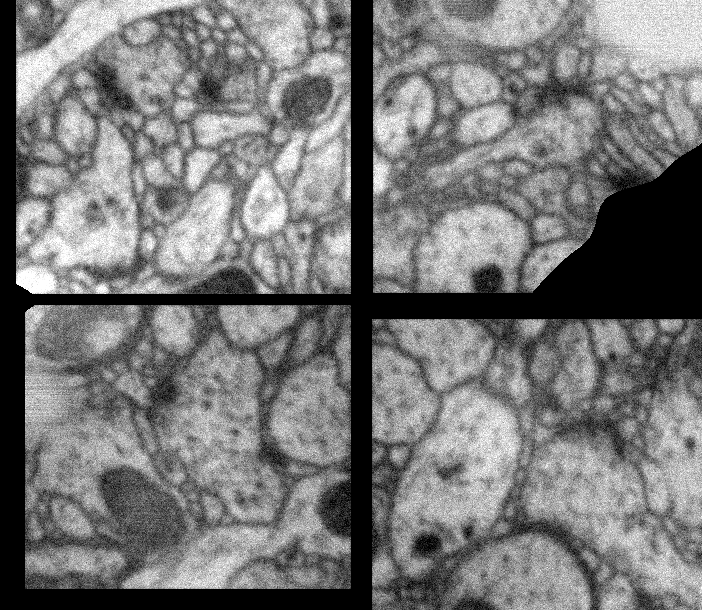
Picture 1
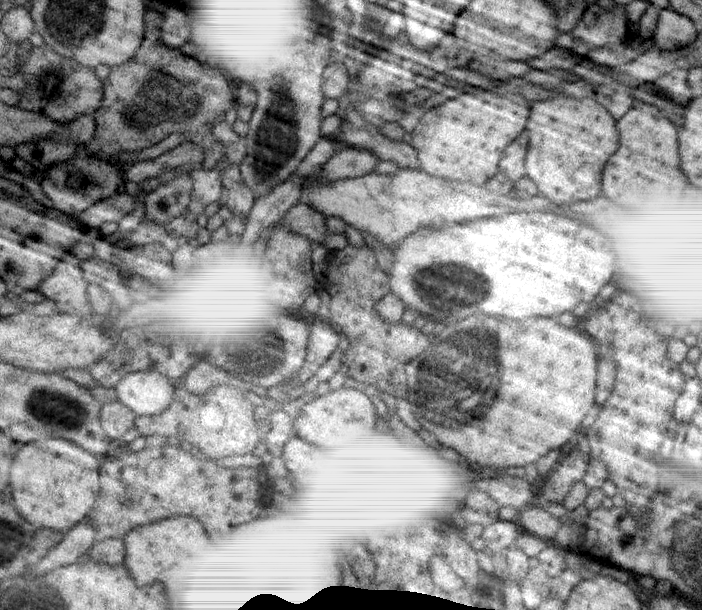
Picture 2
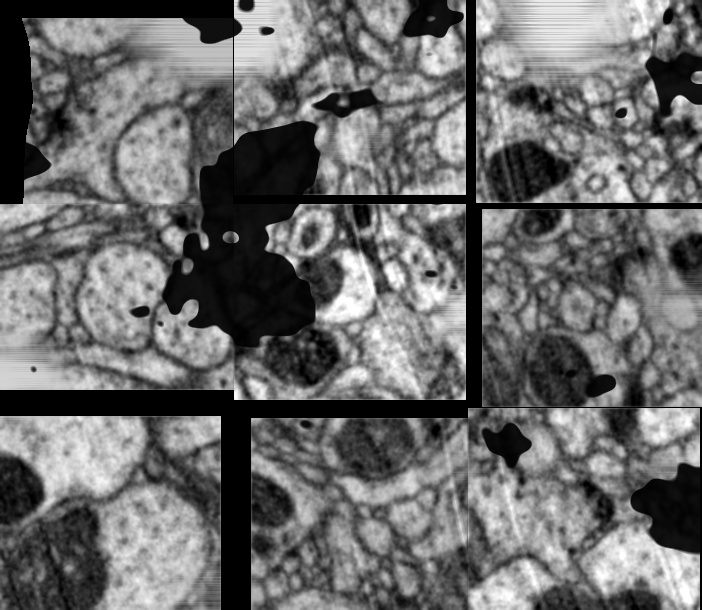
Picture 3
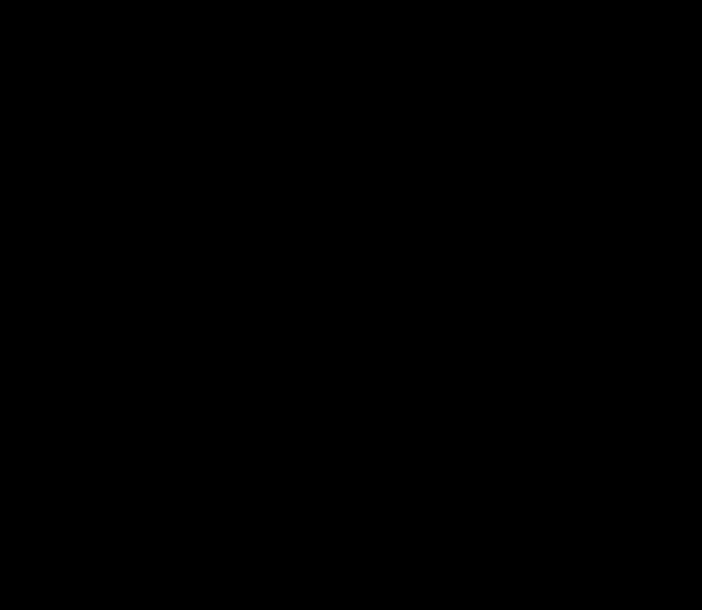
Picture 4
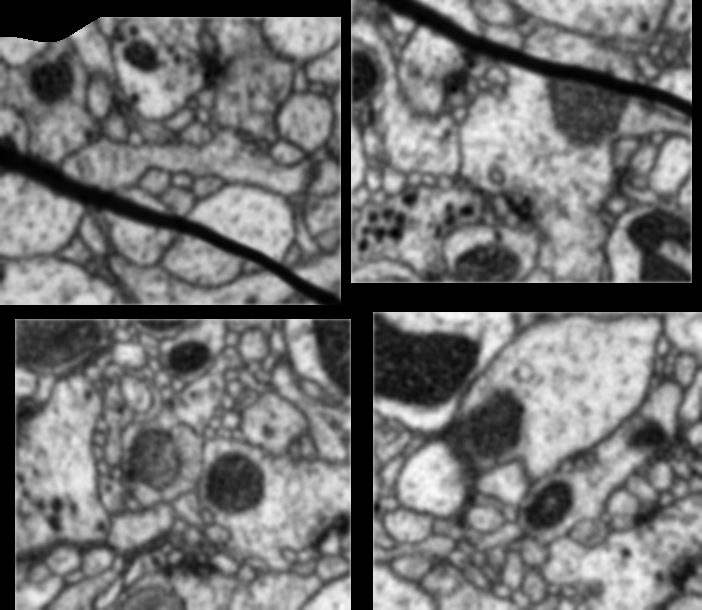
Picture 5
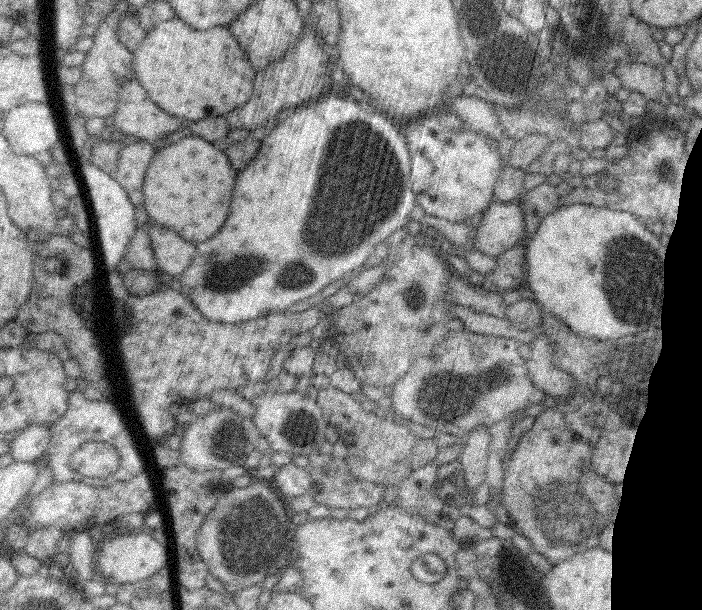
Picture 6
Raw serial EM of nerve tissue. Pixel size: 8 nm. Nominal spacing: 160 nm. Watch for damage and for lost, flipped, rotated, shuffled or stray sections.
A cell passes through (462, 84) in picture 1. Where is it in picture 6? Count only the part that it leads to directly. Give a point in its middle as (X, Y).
(502, 226)

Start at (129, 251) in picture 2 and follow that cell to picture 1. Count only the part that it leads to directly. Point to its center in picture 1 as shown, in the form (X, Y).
(210, 129)

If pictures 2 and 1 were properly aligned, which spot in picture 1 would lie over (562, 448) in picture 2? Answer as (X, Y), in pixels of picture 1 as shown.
(598, 601)

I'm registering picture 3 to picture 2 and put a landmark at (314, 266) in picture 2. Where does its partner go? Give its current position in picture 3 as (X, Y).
(607, 276)

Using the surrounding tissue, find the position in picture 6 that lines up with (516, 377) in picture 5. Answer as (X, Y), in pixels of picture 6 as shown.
(388, 104)

